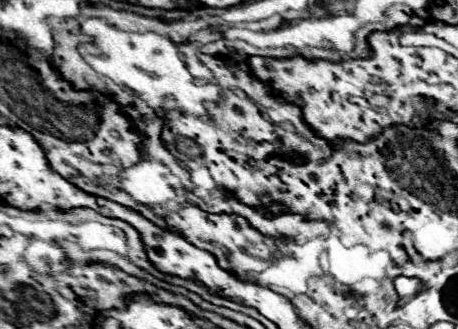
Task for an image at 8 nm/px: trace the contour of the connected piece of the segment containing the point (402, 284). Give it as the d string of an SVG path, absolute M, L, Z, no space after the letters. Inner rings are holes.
M399 276L399 278L395 278L395 288L397 288L399 296L401 296L401 302L399 304L403 304L403 302L407 302L409 298L413 298L423 288L423 282L417 280L417 278Z

